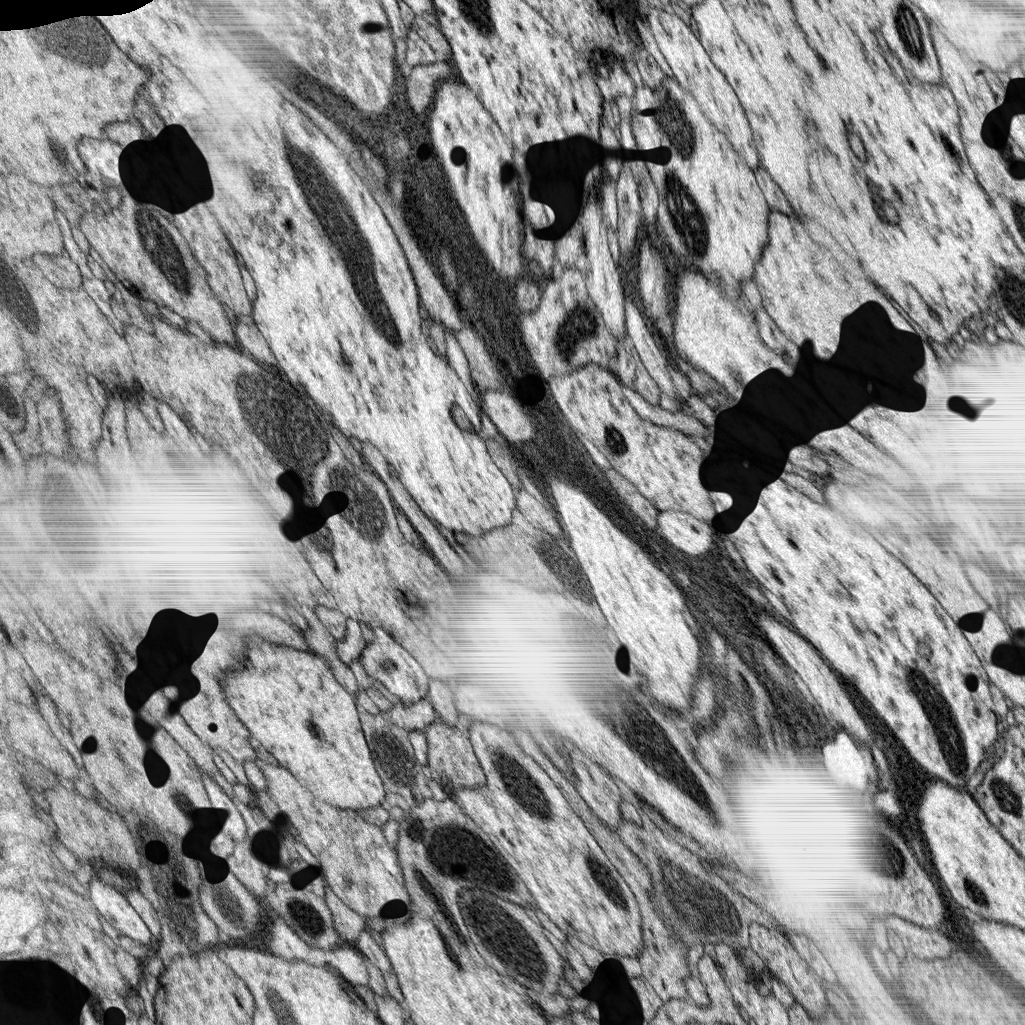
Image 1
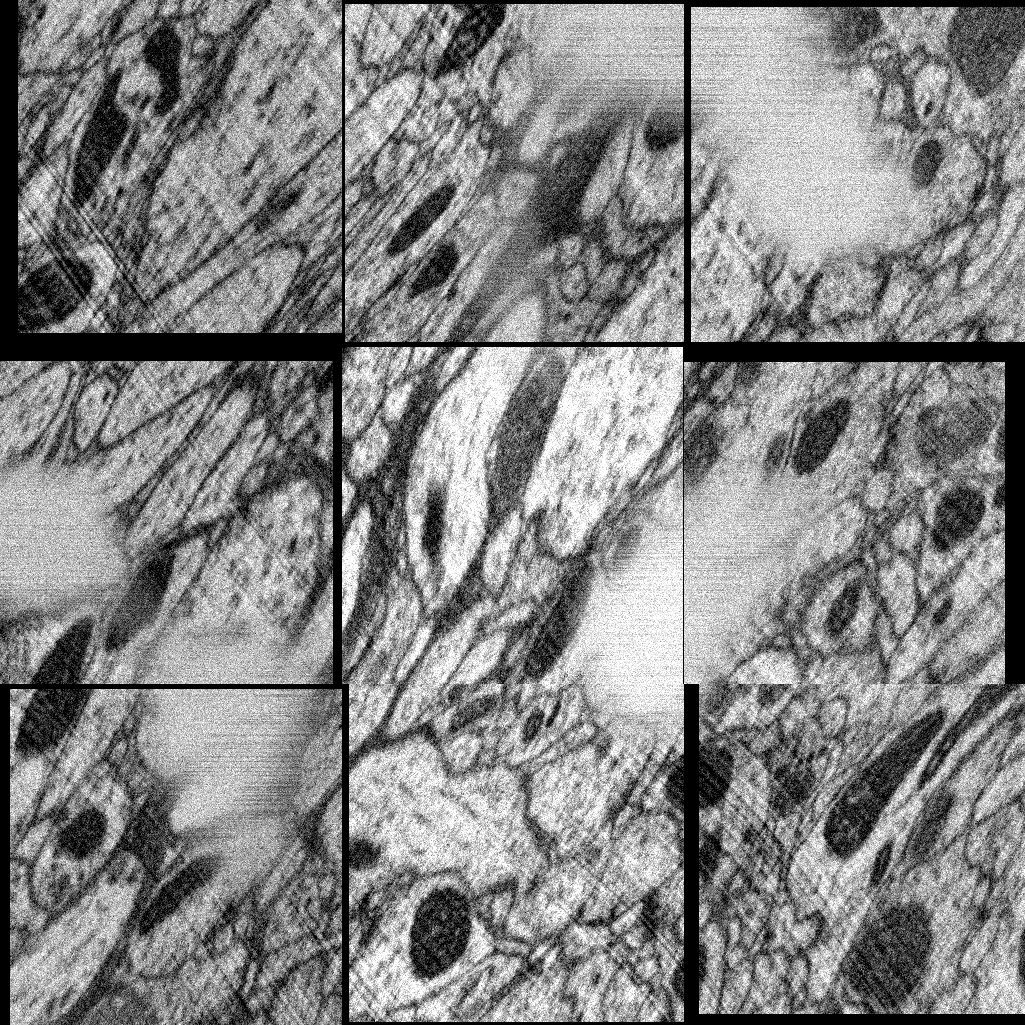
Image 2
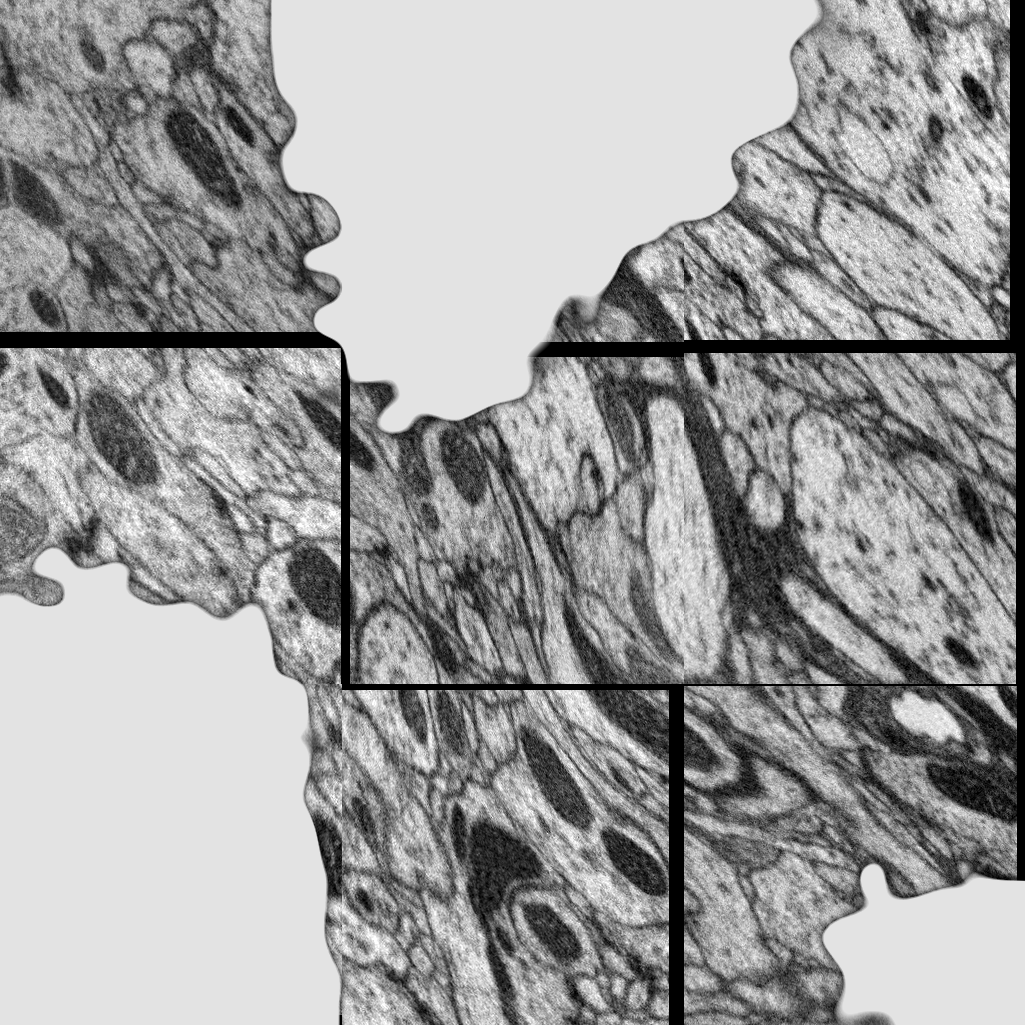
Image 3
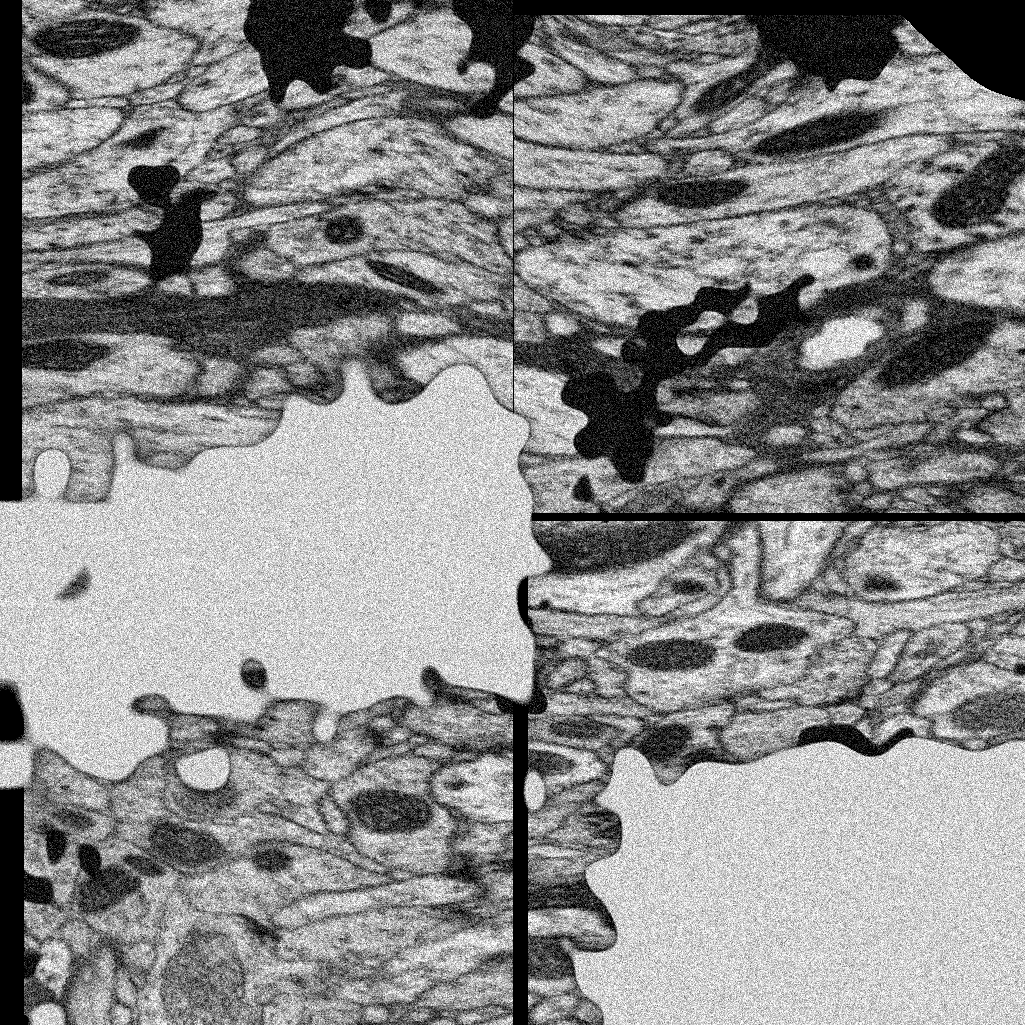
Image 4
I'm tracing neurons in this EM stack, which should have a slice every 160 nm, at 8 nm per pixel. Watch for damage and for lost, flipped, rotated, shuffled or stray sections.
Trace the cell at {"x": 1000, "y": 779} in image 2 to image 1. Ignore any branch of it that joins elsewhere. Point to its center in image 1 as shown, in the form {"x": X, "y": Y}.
{"x": 115, "y": 907}

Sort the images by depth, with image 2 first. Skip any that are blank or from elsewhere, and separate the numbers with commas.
2, 4, 3, 1

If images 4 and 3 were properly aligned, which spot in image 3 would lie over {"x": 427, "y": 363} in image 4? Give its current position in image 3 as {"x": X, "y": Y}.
{"x": 650, "y": 380}

